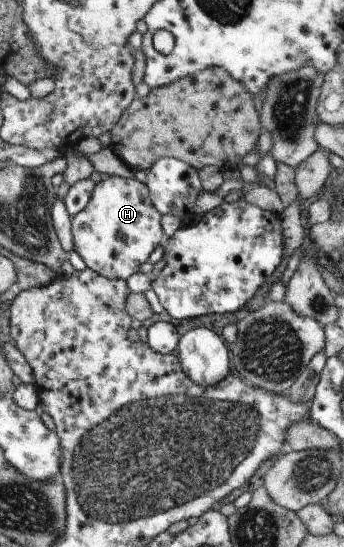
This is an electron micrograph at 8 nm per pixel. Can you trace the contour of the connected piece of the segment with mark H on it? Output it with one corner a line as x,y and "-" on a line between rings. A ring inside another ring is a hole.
115,175
100,180
87,208
74,216
72,221
74,250
82,256
87,267
110,279
125,280
131,274
139,272
139,266
147,260
151,250
161,242
161,236
164,236
161,234
161,214
151,202
147,187
137,180

